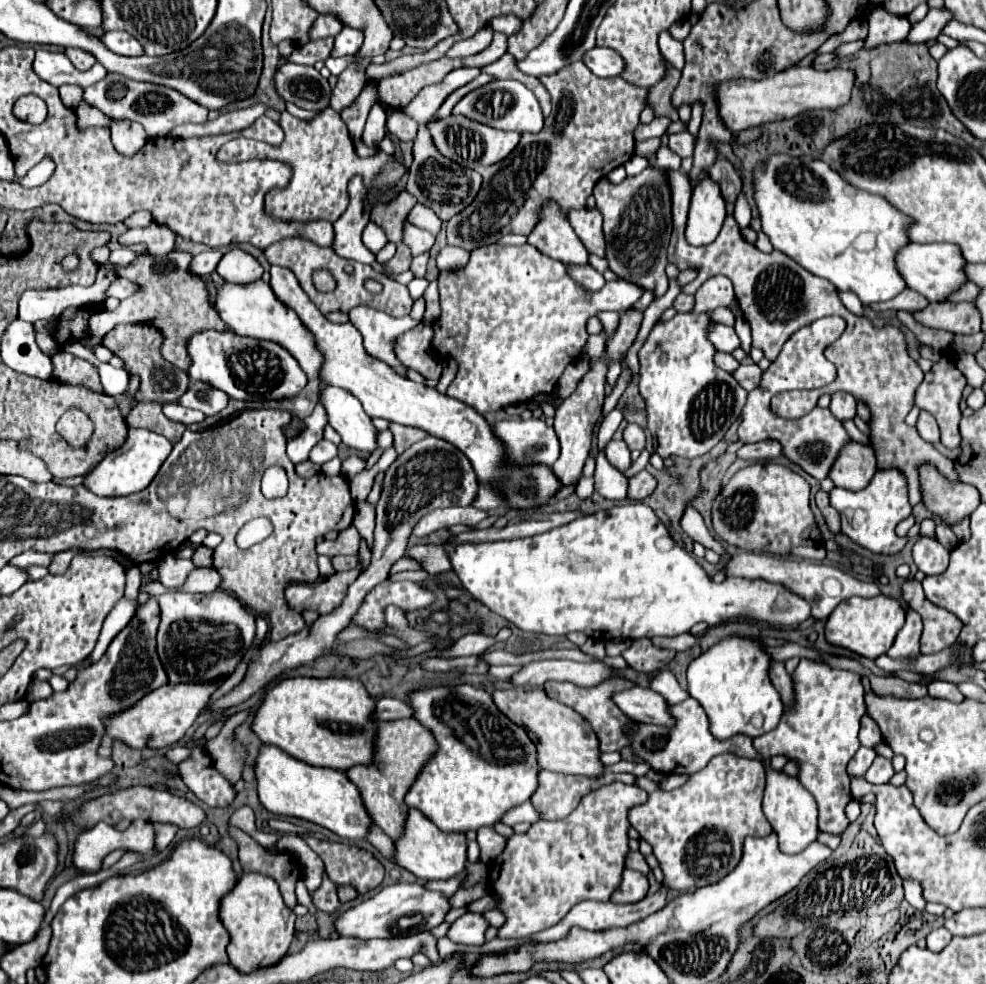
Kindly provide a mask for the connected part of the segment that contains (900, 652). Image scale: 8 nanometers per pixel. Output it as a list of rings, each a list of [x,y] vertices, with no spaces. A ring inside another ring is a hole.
[[[904,608],[904,612],[906,612],[906,622],[900,628],[900,632],[896,634],[892,648],[886,652],[894,660],[916,658],[920,654],[920,634],[922,634],[920,614],[916,614],[910,608]]]

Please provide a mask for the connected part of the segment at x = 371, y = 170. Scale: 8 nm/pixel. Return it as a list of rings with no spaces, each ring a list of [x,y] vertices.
[[[332,108],[324,110],[314,120],[300,120],[290,112],[282,112],[280,126],[286,134],[280,146],[270,146],[264,142],[256,142],[250,138],[236,138],[226,142],[218,150],[220,162],[242,162],[254,158],[268,158],[286,162],[292,168],[292,178],[286,188],[273,189],[265,196],[264,210],[270,216],[278,216],[284,220],[338,220],[348,208],[348,180],[354,174],[362,174],[364,180],[372,180],[380,168],[392,158],[384,152],[378,152],[372,158],[360,158],[354,150],[352,138],[348,134],[346,124],[340,114]]]

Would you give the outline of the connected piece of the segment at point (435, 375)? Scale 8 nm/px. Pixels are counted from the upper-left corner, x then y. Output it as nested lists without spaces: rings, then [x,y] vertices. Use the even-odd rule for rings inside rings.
[[[420,322],[414,330],[408,330],[394,342],[394,354],[398,360],[416,372],[420,372],[426,380],[438,380],[444,368],[442,358],[432,350],[432,326],[428,322]]]

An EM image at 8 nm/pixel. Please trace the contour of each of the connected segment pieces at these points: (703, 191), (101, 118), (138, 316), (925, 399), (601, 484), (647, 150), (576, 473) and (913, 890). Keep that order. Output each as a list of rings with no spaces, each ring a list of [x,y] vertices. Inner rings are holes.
[[[706,178],[694,188],[688,224],[686,224],[686,242],[692,246],[706,246],[716,240],[726,218],[724,198],[718,192],[718,186]]]
[[[80,102],[78,110],[76,110],[76,118],[78,118],[78,130],[90,128],[90,126],[106,126],[106,128],[110,128],[110,124],[112,124],[112,120],[108,116],[104,116],[100,110],[94,110],[86,102]]]
[[[170,252],[166,256],[150,258],[150,254],[140,254],[130,266],[118,266],[118,276],[128,278],[138,286],[130,298],[124,300],[124,322],[130,324],[150,324],[154,326],[164,342],[162,342],[162,356],[182,368],[188,370],[190,358],[186,356],[186,338],[198,330],[224,330],[224,322],[218,318],[216,310],[208,302],[208,290],[202,278],[190,276],[186,272],[192,256],[188,252]]]
[[[944,356],[940,362],[936,362],[932,366],[932,370],[924,376],[924,382],[918,386],[916,390],[916,408],[922,408],[922,410],[928,410],[938,426],[940,426],[940,442],[946,446],[946,448],[958,448],[960,446],[960,432],[958,432],[958,422],[962,418],[960,414],[960,408],[958,408],[958,402],[960,402],[960,396],[962,396],[962,390],[966,386],[966,380],[964,376],[960,374],[960,370],[954,366],[954,362]]]
[[[598,452],[596,458],[596,474],[594,474],[594,488],[600,496],[608,500],[624,500],[628,480],[620,470],[616,470],[604,456]]]
[[[651,138],[643,142],[637,142],[634,150],[634,154],[639,156],[646,156],[655,152],[661,146],[660,138]]]
[[[598,360],[590,372],[582,378],[582,382],[578,384],[576,392],[572,396],[568,396],[566,400],[562,400],[556,406],[556,418],[554,418],[554,430],[558,434],[560,446],[562,446],[562,454],[560,458],[554,462],[552,470],[558,478],[558,482],[562,482],[562,486],[576,486],[580,476],[582,476],[582,468],[584,462],[590,454],[590,444],[592,444],[592,432],[594,426],[598,422],[598,418],[602,416],[602,402],[604,402],[604,382],[606,382],[606,372],[608,372],[608,364],[606,360]]]
[[[904,880],[902,886],[904,886],[904,892],[906,892],[906,900],[908,900],[914,908],[924,910],[926,900],[924,900],[924,896],[922,896],[922,886],[920,886],[920,882],[918,882],[918,880]]]

